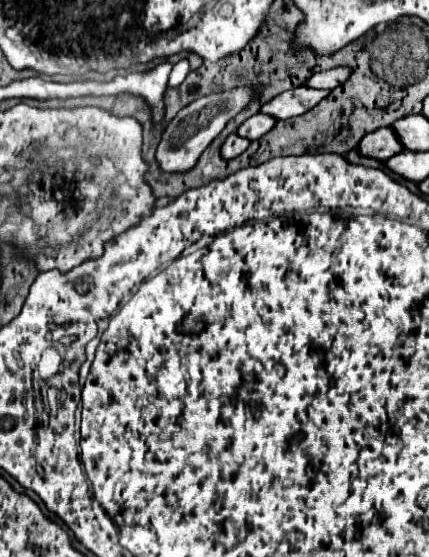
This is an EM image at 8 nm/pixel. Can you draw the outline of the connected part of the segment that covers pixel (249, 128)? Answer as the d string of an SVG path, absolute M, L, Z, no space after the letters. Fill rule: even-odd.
M258 112L258 114L254 114L254 116L250 116L248 120L242 122L242 126L238 128L238 134L240 134L240 136L246 136L248 140L258 140L258 138L262 138L274 124L276 124L276 118L274 118L274 116Z

